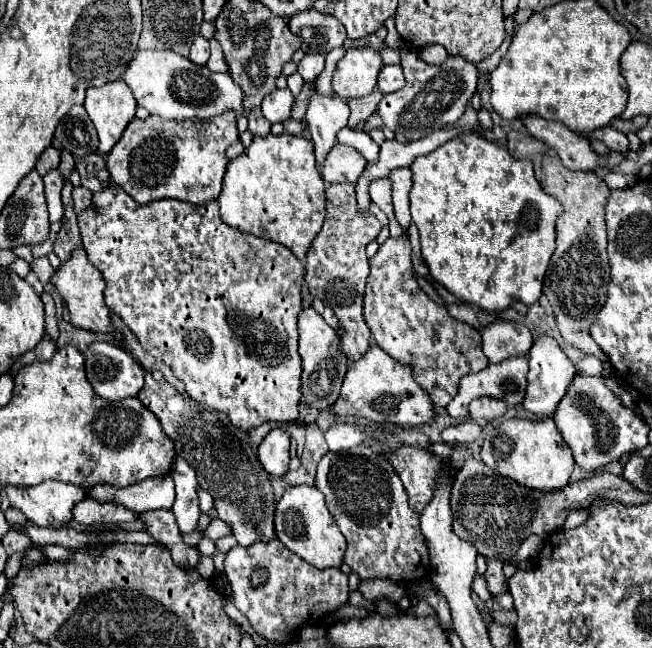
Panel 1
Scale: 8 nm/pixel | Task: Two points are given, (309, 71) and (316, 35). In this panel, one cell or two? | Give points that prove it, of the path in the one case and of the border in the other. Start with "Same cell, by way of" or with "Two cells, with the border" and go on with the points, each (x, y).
Two cells, with the border (310, 52), (321, 53), (325, 56)

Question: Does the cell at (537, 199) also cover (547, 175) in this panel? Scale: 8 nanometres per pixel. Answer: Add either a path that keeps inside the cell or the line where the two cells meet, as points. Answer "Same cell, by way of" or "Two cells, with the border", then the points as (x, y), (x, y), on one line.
Two cells, with the border (525, 159), (529, 159), (534, 164), (535, 176), (542, 189), (549, 196), (555, 197), (564, 208)

